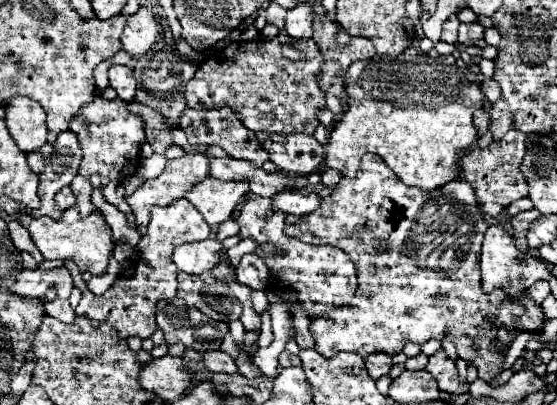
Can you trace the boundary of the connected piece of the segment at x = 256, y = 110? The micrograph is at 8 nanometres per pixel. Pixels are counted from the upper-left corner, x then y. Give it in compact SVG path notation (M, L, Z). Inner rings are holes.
M284 31L276 39L234 43L198 65L196 75L186 83L184 97L192 109L226 105L252 131L312 135L320 125L318 113L326 107L326 93L318 85L322 61L324 57L312 39L290 41ZM286 45L300 51L302 59L286 59L282 55Z

